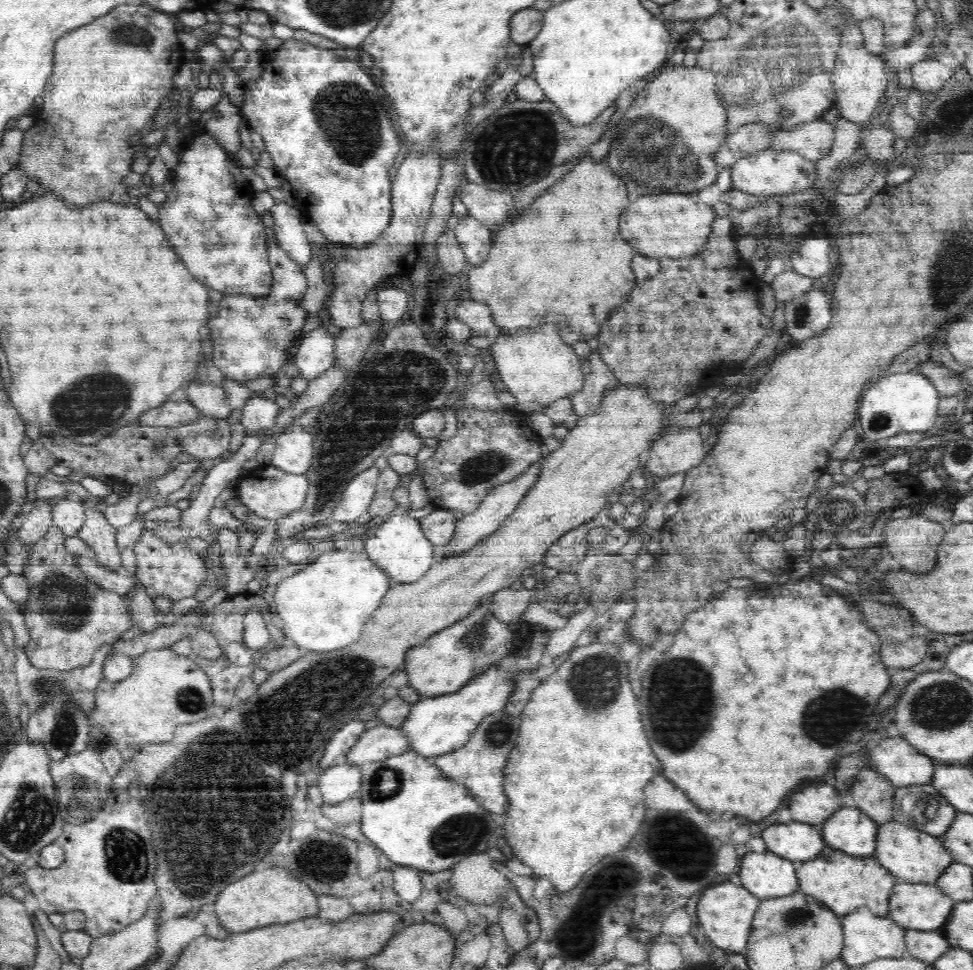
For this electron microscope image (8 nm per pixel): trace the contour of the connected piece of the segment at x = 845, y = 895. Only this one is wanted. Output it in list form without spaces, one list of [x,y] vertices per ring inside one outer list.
[[[826,848],[812,860],[797,863],[795,871],[799,891],[824,902],[839,916],[850,914],[862,907],[868,907],[874,915],[888,916],[889,900],[894,885],[898,882],[895,875],[884,868],[874,856],[856,857],[832,848]]]

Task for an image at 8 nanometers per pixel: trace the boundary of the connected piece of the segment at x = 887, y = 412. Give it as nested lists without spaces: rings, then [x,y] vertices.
[[[922,372],[884,375],[863,393],[860,402],[860,424],[864,430],[862,436],[866,436],[865,441],[871,444],[880,438],[890,438],[901,432],[925,432],[934,426],[939,416],[938,402],[941,396],[932,381]]]

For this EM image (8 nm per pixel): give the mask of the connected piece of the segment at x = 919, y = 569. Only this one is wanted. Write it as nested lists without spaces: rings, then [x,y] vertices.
[[[917,514],[912,518],[889,519],[883,531],[886,548],[890,551],[892,557],[896,559],[897,564],[902,569],[908,570],[908,572],[924,574],[924,572],[930,572],[934,568],[937,561],[936,550],[940,548],[940,542],[942,542],[947,529],[939,522],[931,521]]]

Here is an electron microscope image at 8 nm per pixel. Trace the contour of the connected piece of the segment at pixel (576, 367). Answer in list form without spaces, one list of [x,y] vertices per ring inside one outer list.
[[[542,324],[532,330],[518,330],[512,336],[497,334],[490,349],[498,374],[507,392],[516,398],[514,408],[520,413],[530,414],[560,398],[571,396],[582,388],[586,379],[574,349],[560,340],[560,334],[552,324]]]

